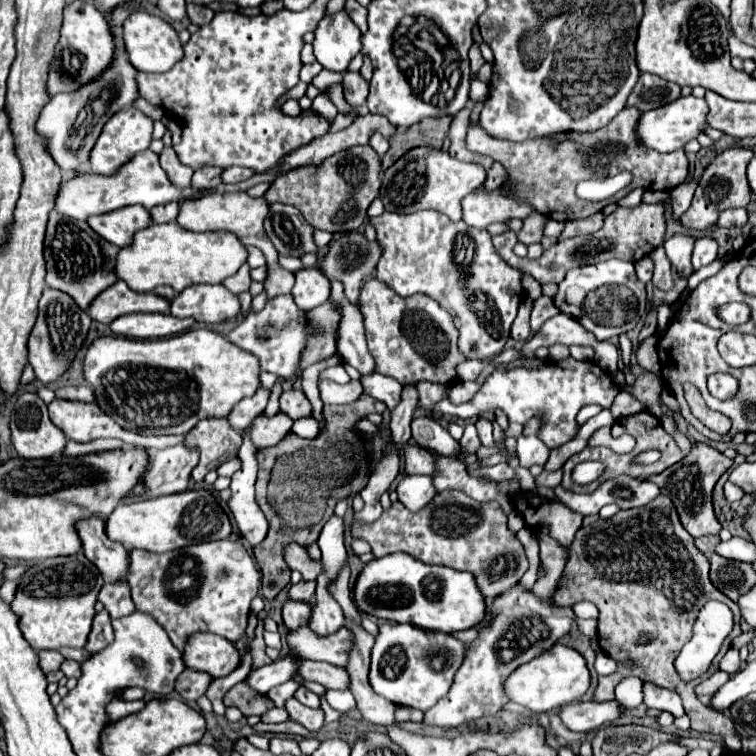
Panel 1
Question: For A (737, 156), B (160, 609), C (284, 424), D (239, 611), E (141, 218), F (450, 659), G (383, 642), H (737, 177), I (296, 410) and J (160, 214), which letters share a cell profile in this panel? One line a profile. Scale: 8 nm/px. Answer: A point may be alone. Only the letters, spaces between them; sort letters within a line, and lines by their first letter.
A H
B D
C
E
F G
I
J

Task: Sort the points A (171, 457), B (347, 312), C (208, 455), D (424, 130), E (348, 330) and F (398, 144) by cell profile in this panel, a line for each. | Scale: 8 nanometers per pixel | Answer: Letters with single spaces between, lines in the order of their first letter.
A
B E
C
D F

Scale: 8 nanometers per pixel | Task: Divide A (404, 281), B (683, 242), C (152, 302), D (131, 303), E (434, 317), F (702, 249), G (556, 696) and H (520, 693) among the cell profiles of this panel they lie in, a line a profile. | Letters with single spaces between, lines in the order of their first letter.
A
B
C D
E
F
G H

